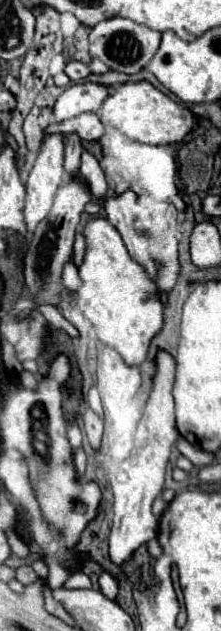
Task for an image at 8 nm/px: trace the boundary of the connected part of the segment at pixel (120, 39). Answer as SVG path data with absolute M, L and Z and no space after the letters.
M110 18L106 22L100 22L90 30L90 56L102 60L110 70L124 72L124 74L136 74L140 72L150 58L156 54L160 46L160 36L156 30L150 30L148 26L136 24L128 18Z

